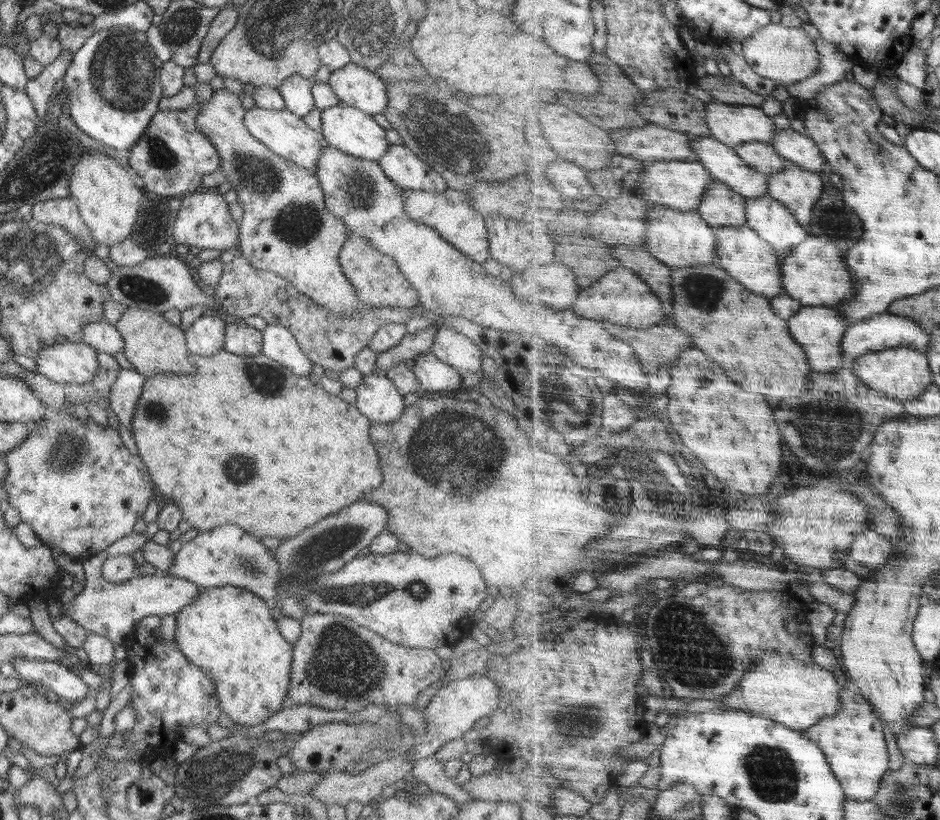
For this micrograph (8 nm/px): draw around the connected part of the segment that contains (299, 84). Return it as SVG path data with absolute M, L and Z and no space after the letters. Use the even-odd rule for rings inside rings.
M302 75L288 76L278 91L284 97L286 108L298 116L306 116L316 108L312 93L310 93L312 92L312 80Z

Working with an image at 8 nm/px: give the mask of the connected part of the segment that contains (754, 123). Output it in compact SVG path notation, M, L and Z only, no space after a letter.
M718 100L708 103L708 125L714 137L736 146L748 142L768 142L778 136L780 128L762 107L729 105Z

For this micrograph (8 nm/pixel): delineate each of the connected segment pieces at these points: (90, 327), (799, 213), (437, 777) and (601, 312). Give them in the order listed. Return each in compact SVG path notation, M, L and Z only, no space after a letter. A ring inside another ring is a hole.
M106 320L88 322L82 326L82 342L90 345L98 352L106 352L116 356L124 353L124 337L120 331Z
M794 164L786 171L770 176L769 193L788 205L800 224L812 228L814 208L824 196L826 181L820 173L808 171L800 164Z
M436 757L418 759L412 766L412 775L423 782L433 792L440 792L448 798L452 798L457 804L472 802L472 795L466 793L454 778L449 778L444 771L444 762Z
M624 266L612 270L598 283L593 284L592 288L584 290L584 296L580 296L574 308L576 312L580 312L581 317L642 329L655 327L669 317L663 301L654 292L651 284L634 270Z

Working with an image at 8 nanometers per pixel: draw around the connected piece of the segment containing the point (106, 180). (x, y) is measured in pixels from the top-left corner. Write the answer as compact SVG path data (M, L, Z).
M84 150L82 154L78 154L78 159L70 178L70 196L76 199L78 213L90 228L92 238L96 243L109 247L128 240L134 234L134 229L138 228L136 222L144 198L143 188L134 184L127 171L106 154L100 154L96 150Z

